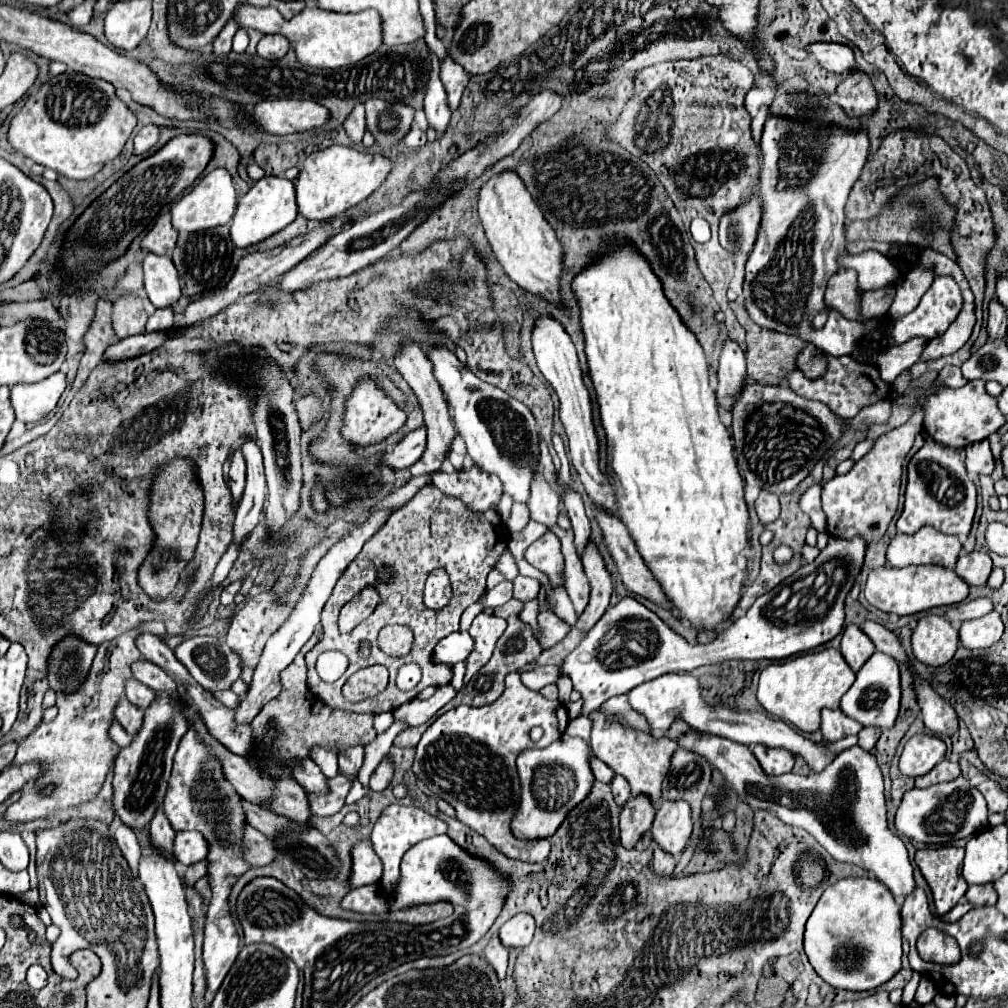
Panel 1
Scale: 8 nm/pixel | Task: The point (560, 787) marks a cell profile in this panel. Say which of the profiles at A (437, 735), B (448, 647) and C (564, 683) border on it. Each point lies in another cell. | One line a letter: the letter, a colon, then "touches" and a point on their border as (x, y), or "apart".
A: touches (520, 791)
B: apart
C: apart

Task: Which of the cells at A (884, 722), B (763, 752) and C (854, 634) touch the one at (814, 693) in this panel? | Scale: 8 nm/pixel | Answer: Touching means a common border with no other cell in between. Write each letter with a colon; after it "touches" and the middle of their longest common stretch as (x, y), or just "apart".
A: touches (847, 690)
B: apart
C: touches (846, 662)

